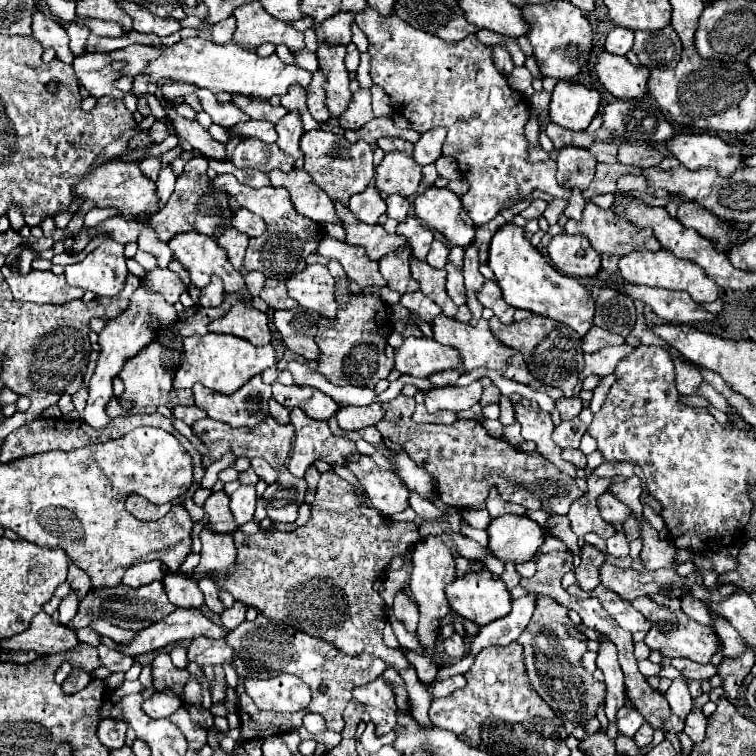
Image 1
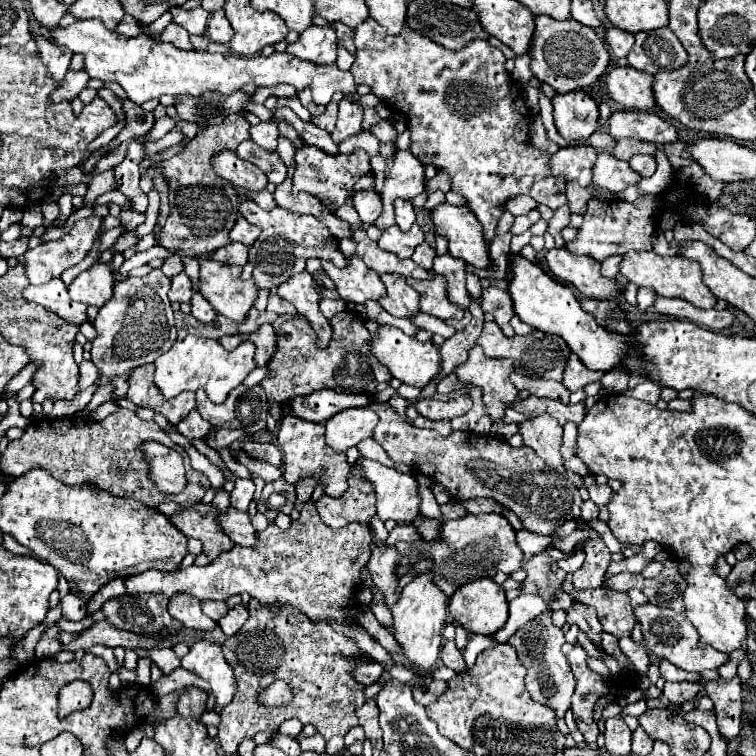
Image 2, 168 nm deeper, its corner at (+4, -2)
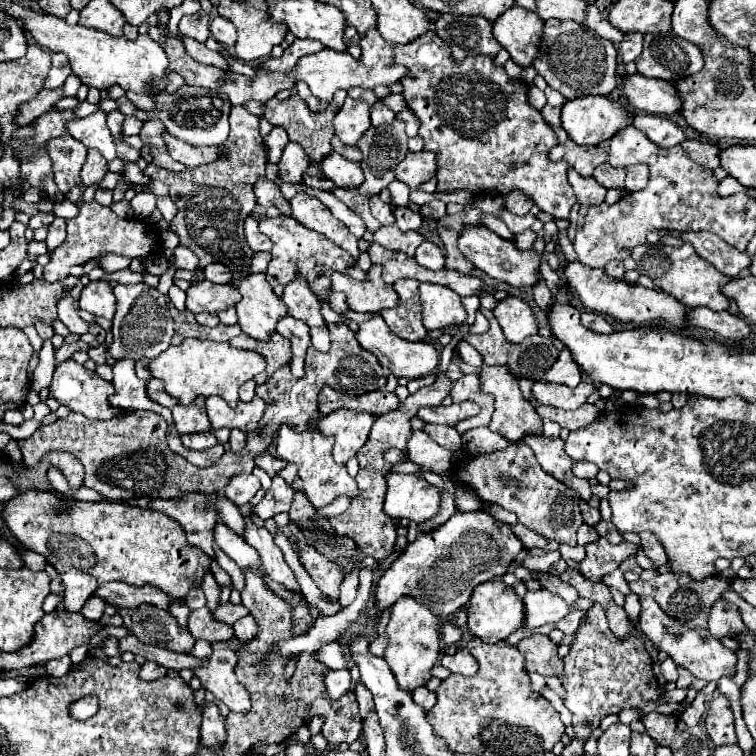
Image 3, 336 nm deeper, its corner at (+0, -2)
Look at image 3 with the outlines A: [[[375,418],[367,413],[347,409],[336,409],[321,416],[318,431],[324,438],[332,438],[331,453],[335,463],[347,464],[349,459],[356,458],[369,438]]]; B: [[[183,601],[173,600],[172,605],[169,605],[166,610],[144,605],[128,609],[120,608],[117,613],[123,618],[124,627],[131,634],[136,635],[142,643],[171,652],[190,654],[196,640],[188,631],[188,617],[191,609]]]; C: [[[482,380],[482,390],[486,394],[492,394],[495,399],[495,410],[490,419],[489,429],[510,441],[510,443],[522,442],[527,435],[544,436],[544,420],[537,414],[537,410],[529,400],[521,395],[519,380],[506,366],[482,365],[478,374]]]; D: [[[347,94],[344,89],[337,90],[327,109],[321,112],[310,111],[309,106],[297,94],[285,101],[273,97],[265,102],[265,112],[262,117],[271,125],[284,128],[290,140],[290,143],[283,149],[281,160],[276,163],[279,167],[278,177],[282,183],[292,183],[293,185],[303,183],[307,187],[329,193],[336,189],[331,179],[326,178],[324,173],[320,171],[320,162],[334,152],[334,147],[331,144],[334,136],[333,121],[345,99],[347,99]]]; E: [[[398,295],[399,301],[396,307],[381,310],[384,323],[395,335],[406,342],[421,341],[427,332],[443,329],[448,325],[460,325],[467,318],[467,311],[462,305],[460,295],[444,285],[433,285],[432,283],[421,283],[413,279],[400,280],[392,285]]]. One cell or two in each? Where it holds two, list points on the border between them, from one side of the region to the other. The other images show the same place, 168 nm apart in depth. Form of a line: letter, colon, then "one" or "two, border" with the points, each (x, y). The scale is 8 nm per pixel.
A: one
B: two, border (166, 609), (182, 627), (187, 629)
C: one
D: two, border (290, 142), (296, 142), (304, 150), (307, 158), (307, 167), (301, 175), (302, 182)
E: two, border (420, 284), (418, 291), (421, 321), (427, 331)

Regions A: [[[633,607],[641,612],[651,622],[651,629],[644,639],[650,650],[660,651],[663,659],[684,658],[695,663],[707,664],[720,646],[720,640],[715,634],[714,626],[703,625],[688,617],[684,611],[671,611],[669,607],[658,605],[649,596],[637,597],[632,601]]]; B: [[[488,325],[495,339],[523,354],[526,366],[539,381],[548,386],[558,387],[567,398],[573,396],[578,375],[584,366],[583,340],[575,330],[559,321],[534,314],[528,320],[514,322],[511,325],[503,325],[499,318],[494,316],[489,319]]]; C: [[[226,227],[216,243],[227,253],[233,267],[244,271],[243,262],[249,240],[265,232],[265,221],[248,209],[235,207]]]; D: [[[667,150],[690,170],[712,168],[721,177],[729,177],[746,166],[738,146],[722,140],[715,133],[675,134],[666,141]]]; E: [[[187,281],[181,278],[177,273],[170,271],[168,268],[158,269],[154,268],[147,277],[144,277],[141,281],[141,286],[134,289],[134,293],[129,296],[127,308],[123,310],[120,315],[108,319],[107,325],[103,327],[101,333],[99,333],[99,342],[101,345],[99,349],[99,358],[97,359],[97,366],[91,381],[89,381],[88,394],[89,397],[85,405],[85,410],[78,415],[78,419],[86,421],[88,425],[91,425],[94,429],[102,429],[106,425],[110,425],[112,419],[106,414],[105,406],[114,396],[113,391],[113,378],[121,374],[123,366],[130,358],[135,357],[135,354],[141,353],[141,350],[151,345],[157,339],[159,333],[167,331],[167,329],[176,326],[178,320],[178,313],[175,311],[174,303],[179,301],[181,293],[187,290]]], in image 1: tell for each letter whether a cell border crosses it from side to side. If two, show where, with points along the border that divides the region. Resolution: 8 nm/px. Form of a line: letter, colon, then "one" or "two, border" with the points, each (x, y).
A: one
B: one
C: two, border (227, 224), (239, 231), (250, 237)
D: one
E: two, border (141, 285), (159, 293), (172, 304)

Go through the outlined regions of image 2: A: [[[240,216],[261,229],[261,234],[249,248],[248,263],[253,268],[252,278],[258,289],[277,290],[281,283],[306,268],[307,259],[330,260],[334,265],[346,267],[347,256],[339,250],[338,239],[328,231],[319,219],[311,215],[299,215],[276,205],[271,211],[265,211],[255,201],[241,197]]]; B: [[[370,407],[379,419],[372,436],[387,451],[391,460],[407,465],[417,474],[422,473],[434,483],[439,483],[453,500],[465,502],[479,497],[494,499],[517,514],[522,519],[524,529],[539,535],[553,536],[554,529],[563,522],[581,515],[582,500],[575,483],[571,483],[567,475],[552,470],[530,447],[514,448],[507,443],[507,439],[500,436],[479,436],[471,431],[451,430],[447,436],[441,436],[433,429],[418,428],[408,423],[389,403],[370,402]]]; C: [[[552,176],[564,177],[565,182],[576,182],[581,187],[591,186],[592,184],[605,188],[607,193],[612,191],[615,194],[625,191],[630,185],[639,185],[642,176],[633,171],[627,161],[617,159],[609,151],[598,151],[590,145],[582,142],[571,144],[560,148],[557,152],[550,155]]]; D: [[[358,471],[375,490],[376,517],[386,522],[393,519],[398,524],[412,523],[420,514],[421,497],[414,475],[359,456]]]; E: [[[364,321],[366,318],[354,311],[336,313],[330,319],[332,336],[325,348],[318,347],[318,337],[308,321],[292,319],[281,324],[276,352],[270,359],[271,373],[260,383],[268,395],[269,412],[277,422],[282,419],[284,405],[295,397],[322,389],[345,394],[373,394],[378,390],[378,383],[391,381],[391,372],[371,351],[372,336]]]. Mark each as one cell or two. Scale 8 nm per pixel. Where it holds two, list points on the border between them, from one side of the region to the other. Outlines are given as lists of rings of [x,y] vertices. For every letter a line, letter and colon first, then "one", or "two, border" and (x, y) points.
A: one
B: one
C: two, border (598, 151), (592, 167), (592, 183)
D: one
E: one

